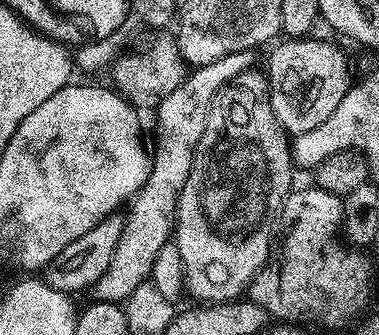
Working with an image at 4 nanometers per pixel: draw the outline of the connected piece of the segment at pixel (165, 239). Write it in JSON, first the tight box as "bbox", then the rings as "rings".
{"bbox":[95,51,254,302],"rings":[[[252,51],[236,52],[202,68],[193,68],[181,84],[175,86],[175,90],[171,90],[171,94],[164,96],[156,105],[157,141],[151,144],[149,177],[132,199],[133,206],[127,212],[115,258],[95,286],[98,301],[124,302],[138,286],[150,279],[156,255],[165,244],[170,243],[174,235],[177,199],[183,190],[183,182],[187,182],[187,174],[191,174],[193,155],[199,138],[203,138],[203,126],[207,126],[211,98],[215,98],[224,84],[250,71],[254,67],[253,56]]]}

